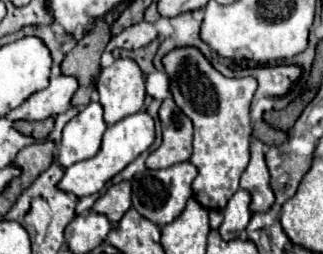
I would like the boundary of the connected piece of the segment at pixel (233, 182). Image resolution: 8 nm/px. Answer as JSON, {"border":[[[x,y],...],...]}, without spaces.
{"border":[[[182,47],[174,49],[164,57],[164,69],[170,77],[170,91],[174,95],[176,105],[180,111],[194,123],[194,153],[190,157],[190,163],[198,169],[198,177],[192,183],[194,199],[206,209],[216,211],[224,209],[228,199],[238,191],[240,175],[244,173],[248,161],[250,161],[250,139],[252,139],[252,121],[250,121],[250,101],[258,87],[254,77],[244,79],[226,79],[220,75],[210,61],[194,47]]]}

